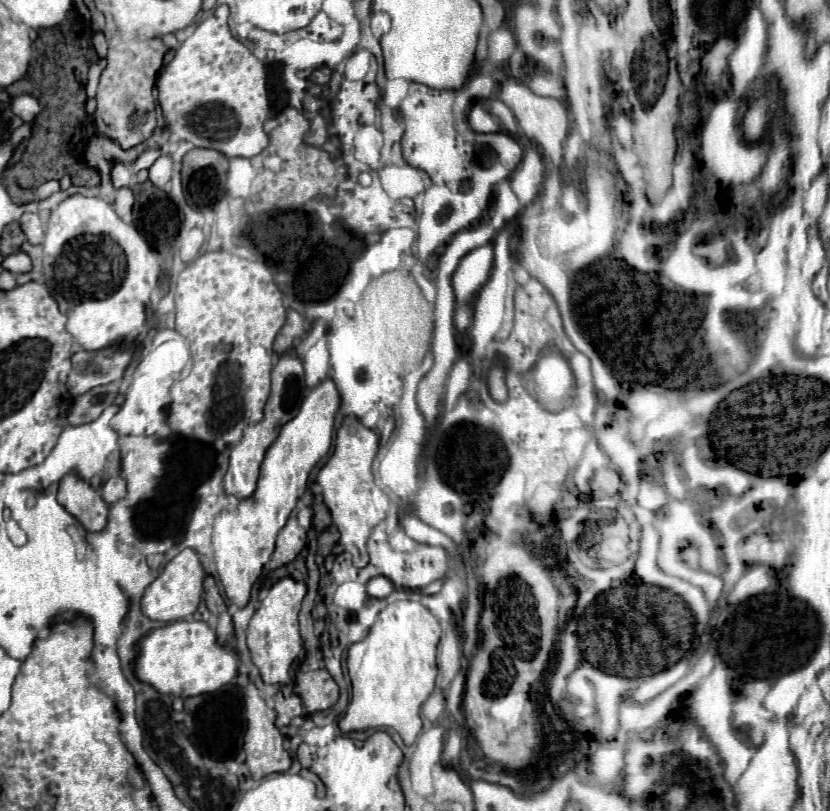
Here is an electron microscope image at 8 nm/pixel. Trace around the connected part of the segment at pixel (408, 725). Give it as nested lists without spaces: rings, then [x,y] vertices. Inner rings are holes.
[[[398,600],[388,604],[380,614],[374,626],[370,626],[368,636],[362,642],[356,642],[348,648],[348,674],[352,680],[352,698],[350,704],[344,712],[344,718],[340,718],[338,726],[342,732],[350,730],[366,730],[366,728],[394,728],[406,746],[410,746],[420,728],[420,706],[422,702],[432,694],[434,690],[434,680],[436,680],[436,644],[440,640],[440,624],[436,616],[422,606],[420,602],[414,600]]]

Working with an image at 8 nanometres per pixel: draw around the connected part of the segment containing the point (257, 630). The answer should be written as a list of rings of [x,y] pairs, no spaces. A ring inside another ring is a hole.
[[[282,578],[270,588],[268,596],[260,602],[260,608],[250,620],[246,642],[252,654],[252,662],[260,668],[264,684],[286,684],[288,682],[290,664],[302,650],[302,638],[298,632],[298,612],[300,612],[300,604],[304,596],[306,596],[304,582]]]

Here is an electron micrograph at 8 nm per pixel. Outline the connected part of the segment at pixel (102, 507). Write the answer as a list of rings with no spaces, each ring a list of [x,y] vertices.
[[[68,474],[62,478],[58,488],[58,502],[88,530],[100,532],[108,520],[108,504],[102,500],[100,492],[96,492],[86,480],[76,474]]]

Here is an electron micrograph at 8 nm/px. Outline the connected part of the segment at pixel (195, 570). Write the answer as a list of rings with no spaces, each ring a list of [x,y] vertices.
[[[192,548],[182,550],[178,556],[174,556],[162,570],[162,574],[146,588],[142,596],[142,612],[160,622],[174,622],[182,620],[196,612],[200,600],[202,600],[202,582],[204,582],[204,568],[200,564],[198,554]]]

